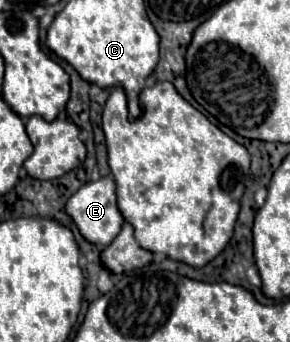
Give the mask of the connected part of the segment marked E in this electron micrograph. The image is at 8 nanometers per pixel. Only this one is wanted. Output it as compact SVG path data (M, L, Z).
M111 175L101 177L99 181L91 181L85 183L77 193L73 193L69 197L69 201L65 203L65 211L67 215L73 219L73 223L77 225L79 233L93 245L101 245L107 247L121 231L123 227L123 217L117 209L117 197L115 197L115 181Z

